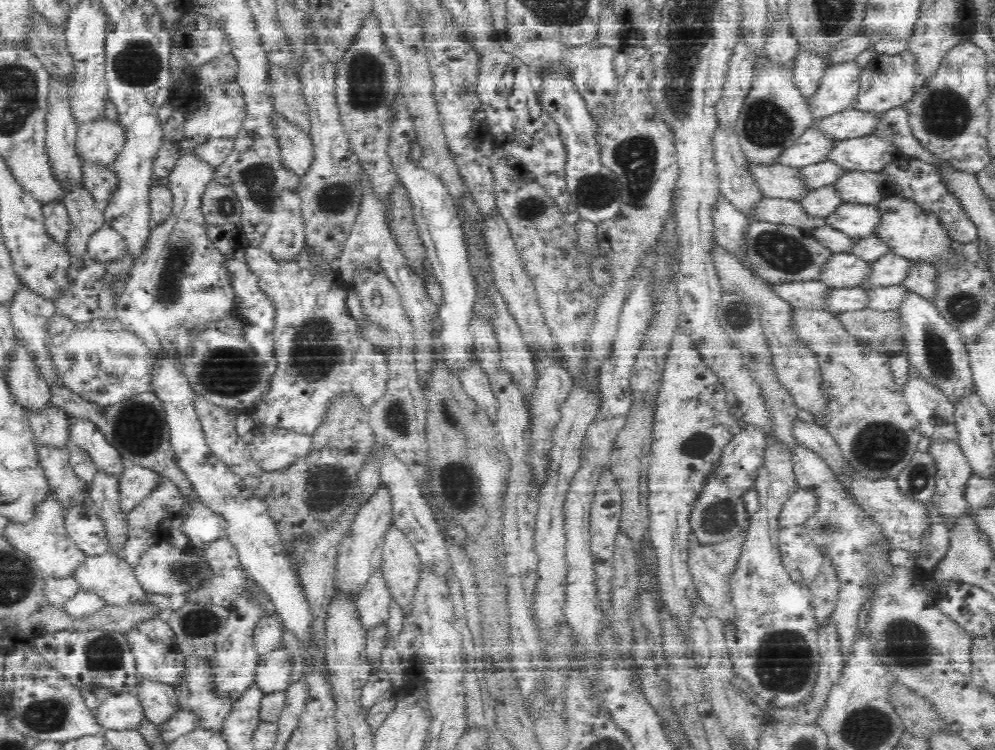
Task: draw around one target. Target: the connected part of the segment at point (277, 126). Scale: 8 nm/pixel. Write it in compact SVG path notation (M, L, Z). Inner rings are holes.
M273 111L268 123L280 148L281 160L287 169L302 177L313 160L312 138L281 112Z

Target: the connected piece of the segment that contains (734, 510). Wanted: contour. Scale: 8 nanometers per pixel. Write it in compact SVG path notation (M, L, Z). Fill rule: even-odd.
M747 424L724 449L719 471L706 483L691 514L690 524L700 543L721 546L728 538L734 538L738 532L749 527L748 514L740 496L755 486L759 467L764 464L764 452L769 445L767 435L766 429Z

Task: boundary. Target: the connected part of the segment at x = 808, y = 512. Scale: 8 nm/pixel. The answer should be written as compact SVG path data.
M797 486L796 492L790 494L782 512L779 523L782 527L794 524L804 525L820 508L820 497L813 487Z

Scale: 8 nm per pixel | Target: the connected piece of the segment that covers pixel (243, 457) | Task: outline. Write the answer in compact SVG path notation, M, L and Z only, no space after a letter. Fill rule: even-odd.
M194 392L192 404L196 411L196 416L201 424L206 444L211 448L214 458L221 460L226 466L232 469L232 472L242 476L243 478L251 475L258 477L263 470L252 460L250 451L248 451L246 443L242 436L236 432L236 417L238 411L220 406L219 403L214 404L206 400L201 394Z

